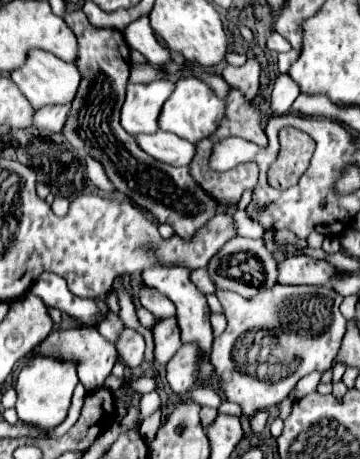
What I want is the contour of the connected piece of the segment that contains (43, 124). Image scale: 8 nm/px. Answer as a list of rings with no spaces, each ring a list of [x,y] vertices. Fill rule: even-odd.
[[[44,106],[34,114],[34,126],[50,132],[62,132],[62,124],[66,124],[66,116],[70,114],[70,106]]]

